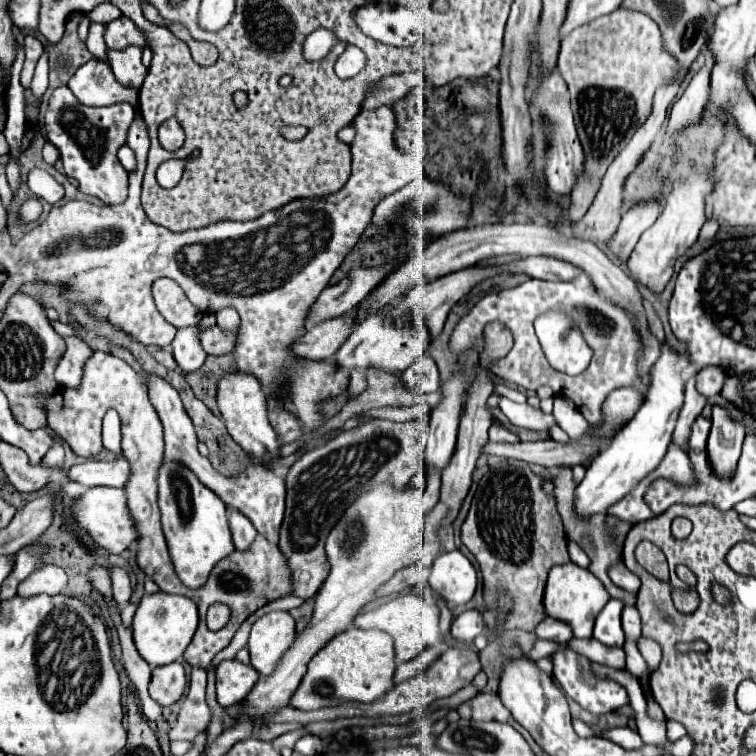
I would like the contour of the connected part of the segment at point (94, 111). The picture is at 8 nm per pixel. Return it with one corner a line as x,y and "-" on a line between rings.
52,94
46,114
44,130
48,140
60,150
64,174
78,182
78,190
94,194
106,204
120,204
128,194
128,172
116,160
116,152
126,144
128,128
134,120
134,108
126,102
92,108
78,102
74,94

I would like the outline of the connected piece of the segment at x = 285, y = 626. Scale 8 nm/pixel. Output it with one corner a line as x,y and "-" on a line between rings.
276,610
260,616
252,624
248,640
252,666
262,676
268,676
276,668
280,656
292,646
294,636
296,636
296,626
294,618
288,612

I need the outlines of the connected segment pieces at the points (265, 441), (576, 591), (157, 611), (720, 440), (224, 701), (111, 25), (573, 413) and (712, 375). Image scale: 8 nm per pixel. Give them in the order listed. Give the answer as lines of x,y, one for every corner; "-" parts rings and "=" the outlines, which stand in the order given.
226,370
218,380
216,400
218,400
220,416
226,422
226,430
234,438
234,442
240,444
244,452
252,452
260,462
276,460
276,452
280,450
280,444
278,444
274,428
268,422
268,414
266,414
268,398
266,398
258,378
254,378
254,374
242,372
242,370
=
562,564
562,566
554,566
548,574
548,584
544,592
544,608
548,616
570,622
576,638
592,636
594,620
608,600
610,600
610,594
606,592
604,584
586,568
580,568
576,564
=
146,594
142,602
138,604
138,610
132,620
132,632
134,632
134,644
140,652
140,656
152,666
162,666
176,662
186,646
190,644
194,632
198,626
198,608
196,604
186,596
174,596
174,594
=
712,406
712,430
706,442
706,452
712,472
722,480
732,480
744,442
744,426
730,416
722,406
=
224,660
216,668
216,700
222,708
234,706
246,698
260,674
238,660
=
120,16
118,20
112,20
106,24
104,42
108,48
116,48
116,50
122,50
124,46
132,46
132,44
142,48
148,46
142,30
138,30
134,22
130,22
126,16
=
558,396
554,402
554,410
552,416
556,420
556,424
570,436
570,438
580,438
588,432
590,424
586,422
586,418
578,412
578,408
574,406
572,400
=
706,366
698,372
698,380
696,380
696,388
700,394
704,396
716,396
720,394
722,386
724,386
724,380
726,380
726,374
722,368
718,366

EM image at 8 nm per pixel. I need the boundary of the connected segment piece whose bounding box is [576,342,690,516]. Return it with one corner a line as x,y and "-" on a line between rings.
668,342
662,344
660,358
654,362
650,372
650,386
644,404
640,406
636,416
612,438
610,446
598,452
598,456
594,456
592,464
586,468
586,476
576,488
576,514
606,514
606,510
614,502
624,498
650,470
654,470
654,466
658,466
670,444
670,434
674,432
678,410
682,408
682,370
688,364
690,360
680,356

